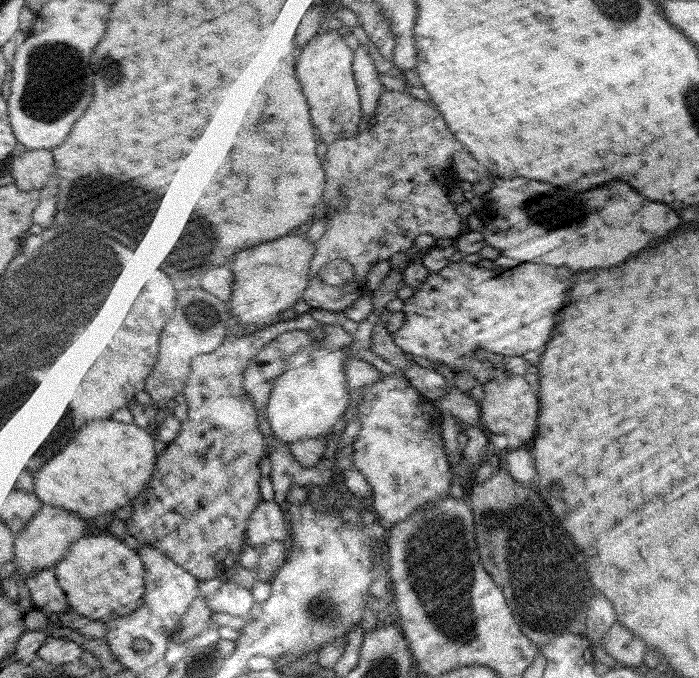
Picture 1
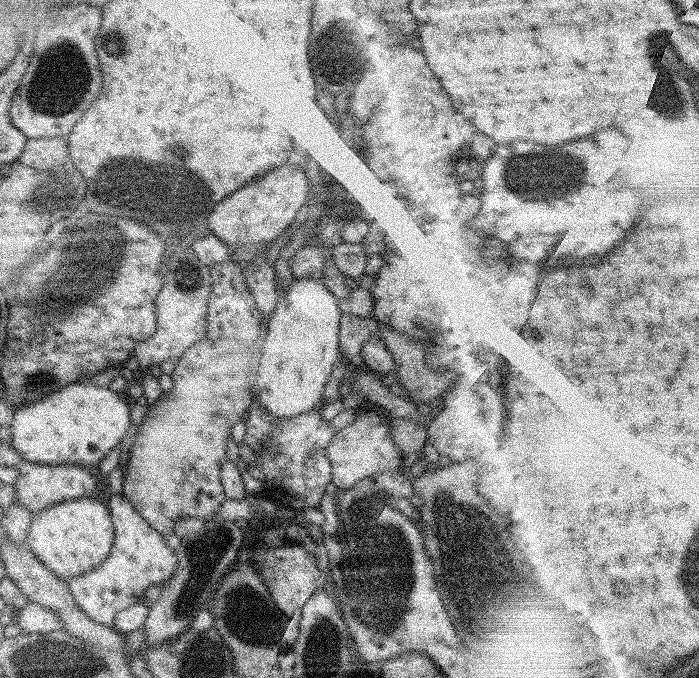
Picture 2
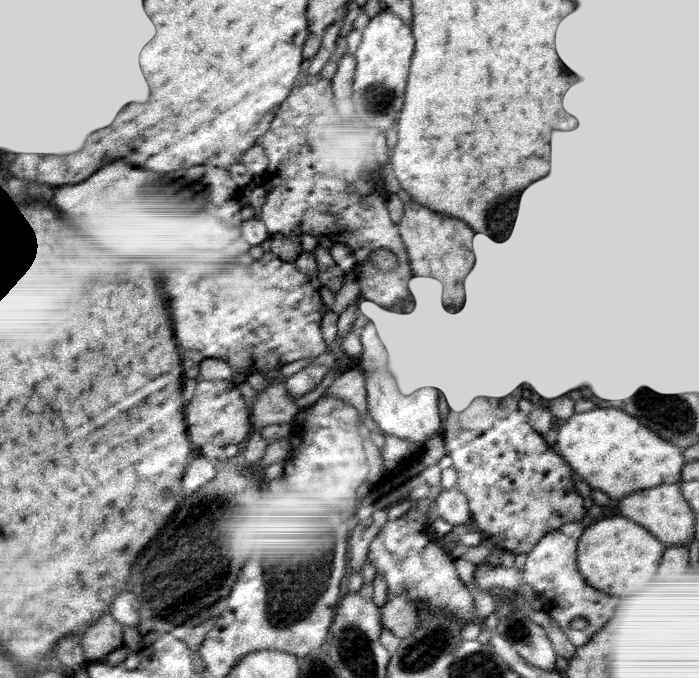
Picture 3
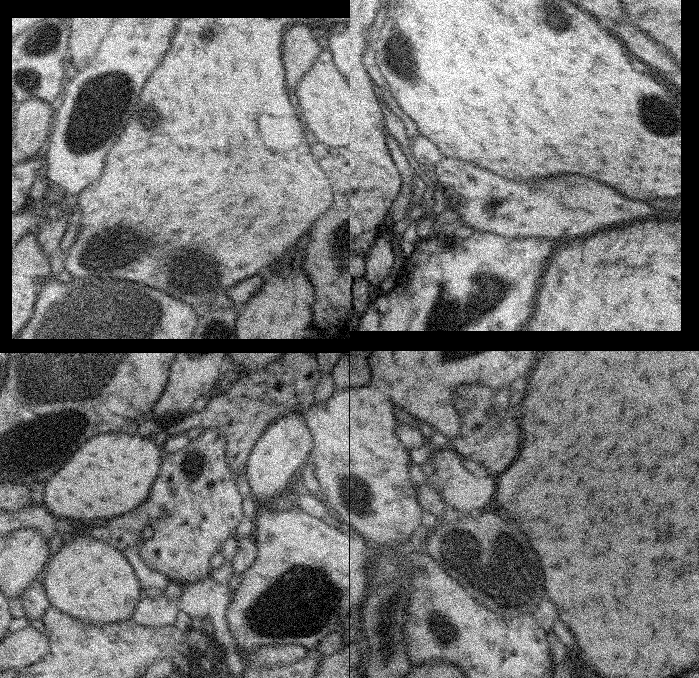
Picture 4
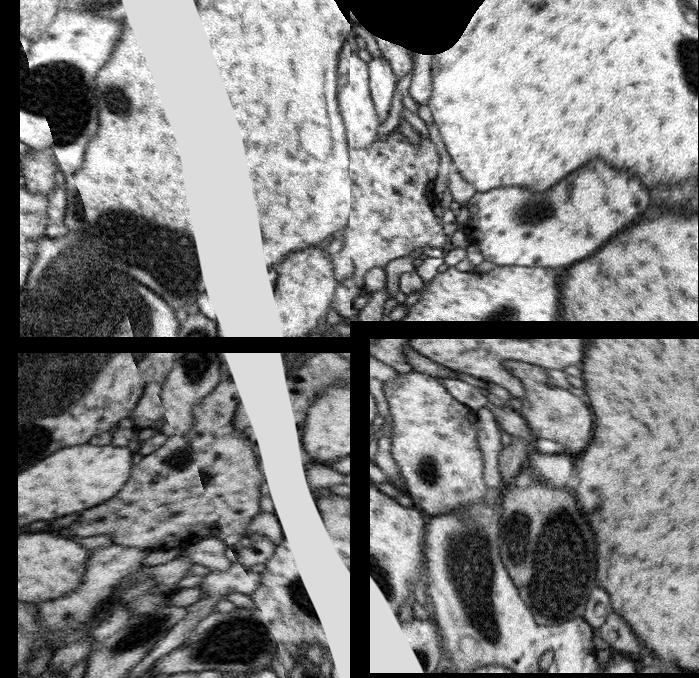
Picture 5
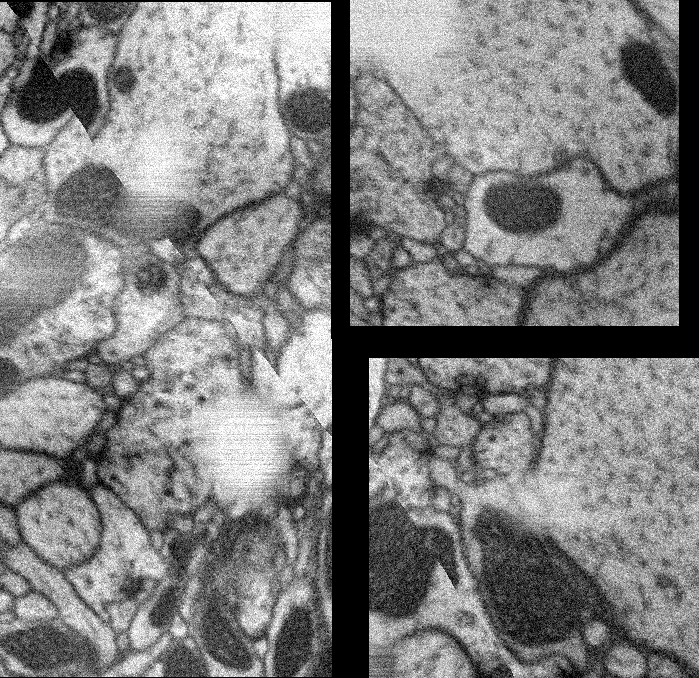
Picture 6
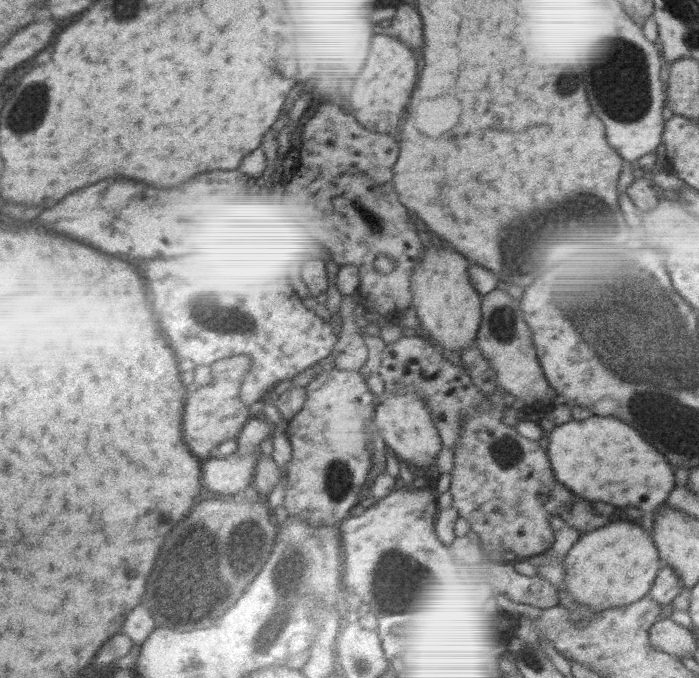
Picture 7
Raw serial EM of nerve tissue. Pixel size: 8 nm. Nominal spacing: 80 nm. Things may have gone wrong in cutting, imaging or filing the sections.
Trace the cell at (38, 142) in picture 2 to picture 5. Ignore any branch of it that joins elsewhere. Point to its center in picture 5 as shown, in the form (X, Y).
(38, 173)

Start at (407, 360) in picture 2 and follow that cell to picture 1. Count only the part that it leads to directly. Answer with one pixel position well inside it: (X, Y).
(460, 404)

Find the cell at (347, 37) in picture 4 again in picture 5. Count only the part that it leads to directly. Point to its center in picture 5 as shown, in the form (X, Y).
(382, 81)

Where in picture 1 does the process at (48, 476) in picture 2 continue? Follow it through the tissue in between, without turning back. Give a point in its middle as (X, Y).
(49, 533)

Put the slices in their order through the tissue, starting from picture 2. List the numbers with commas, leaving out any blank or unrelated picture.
2, 6, 3, 1, 5, 7, 4

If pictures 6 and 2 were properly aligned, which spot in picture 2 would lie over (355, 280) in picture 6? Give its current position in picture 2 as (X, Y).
(347, 272)

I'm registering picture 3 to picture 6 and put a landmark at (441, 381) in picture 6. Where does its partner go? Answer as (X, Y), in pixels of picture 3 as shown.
(295, 352)

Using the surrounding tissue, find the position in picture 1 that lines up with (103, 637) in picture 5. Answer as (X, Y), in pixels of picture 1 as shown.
(171, 671)

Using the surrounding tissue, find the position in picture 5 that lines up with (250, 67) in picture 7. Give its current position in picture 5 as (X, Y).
(476, 89)

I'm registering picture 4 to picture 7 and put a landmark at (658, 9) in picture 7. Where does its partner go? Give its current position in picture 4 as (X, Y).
(65, 44)

